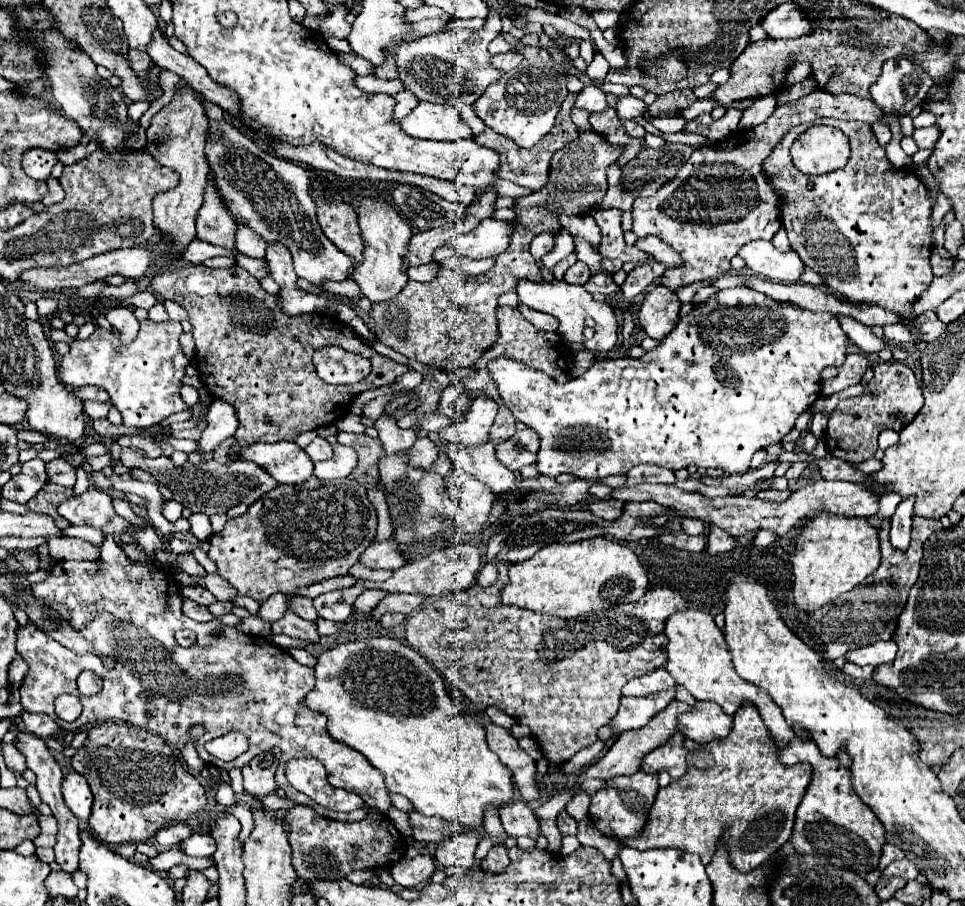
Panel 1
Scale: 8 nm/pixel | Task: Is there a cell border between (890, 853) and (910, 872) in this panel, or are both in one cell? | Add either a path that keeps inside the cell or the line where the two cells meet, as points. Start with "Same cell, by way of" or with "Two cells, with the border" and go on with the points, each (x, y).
Two cells, with the border (882, 871), (886, 866), (888, 866), (888, 864), (894, 862), (894, 860), (901, 860), (905, 857)

